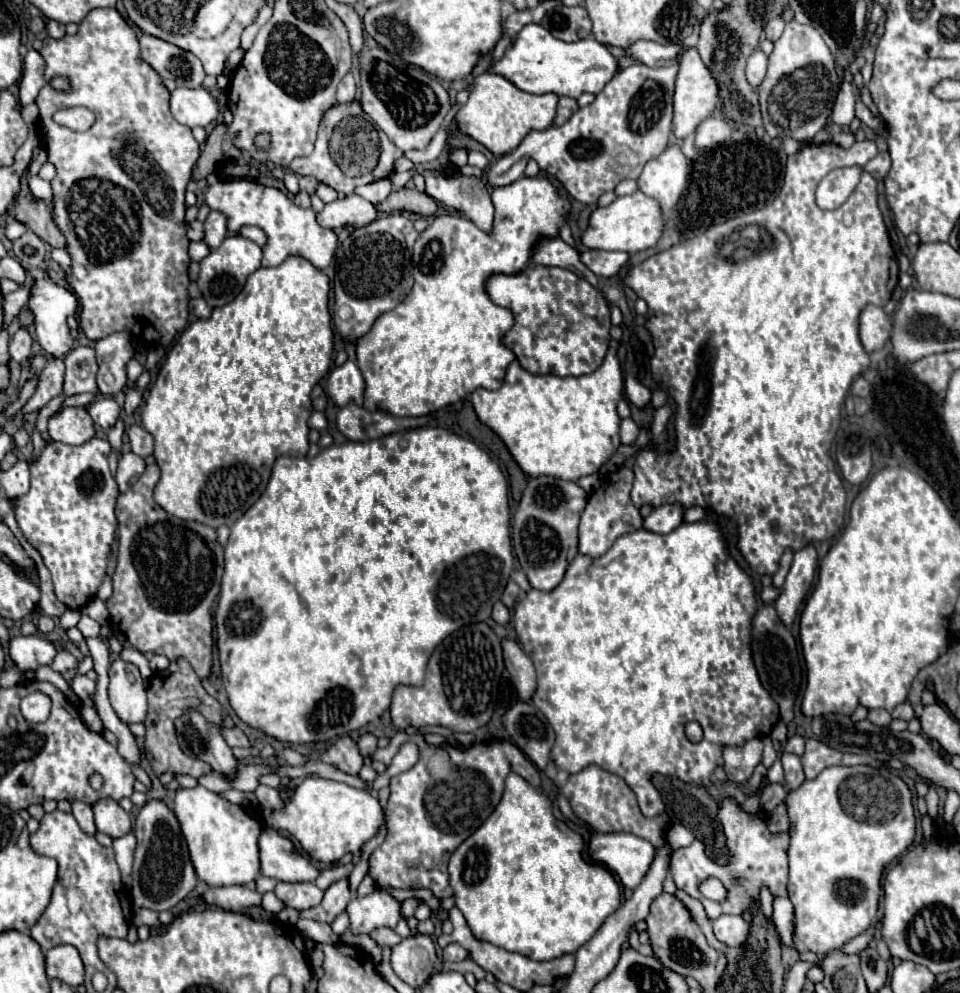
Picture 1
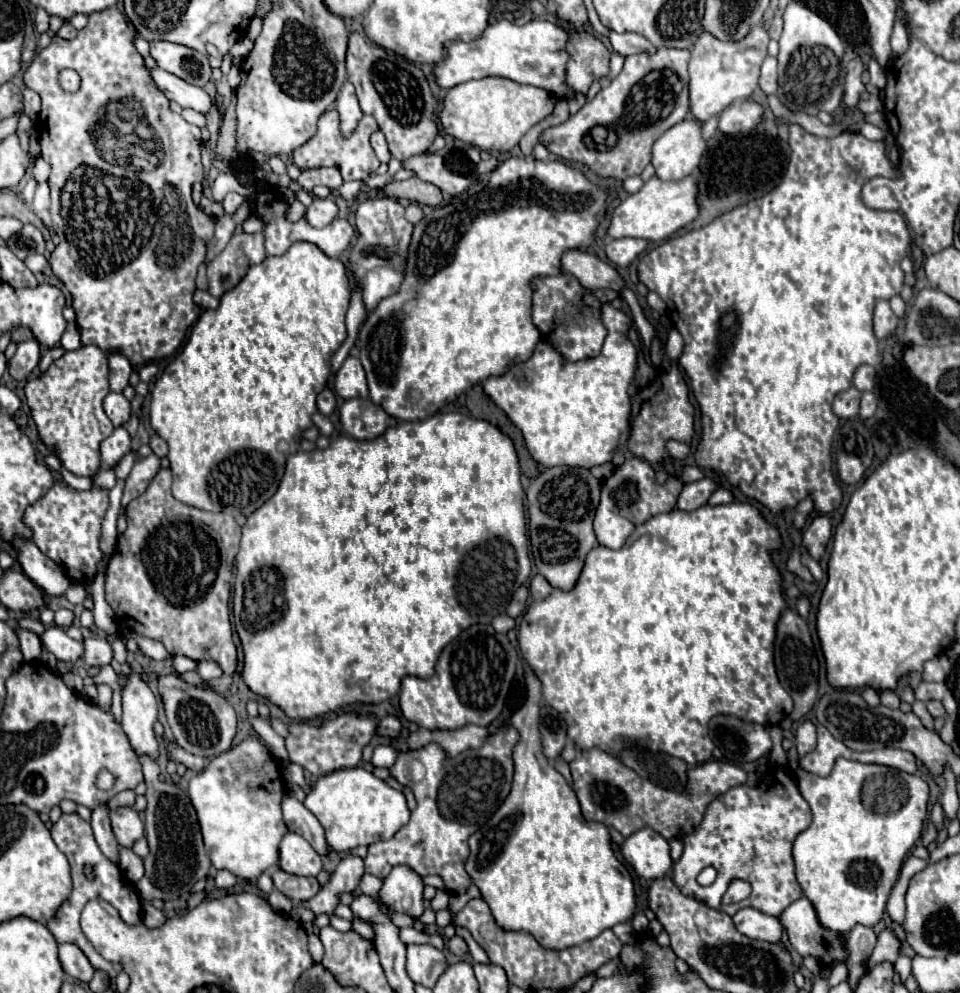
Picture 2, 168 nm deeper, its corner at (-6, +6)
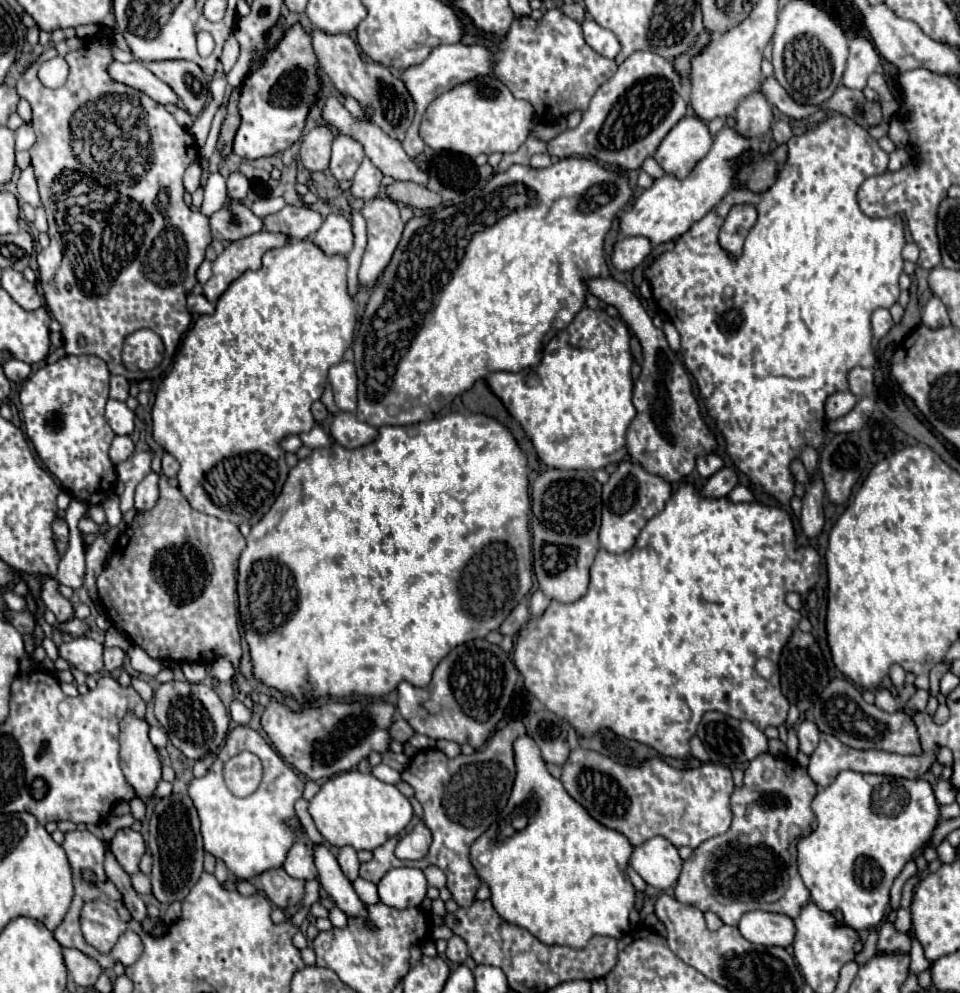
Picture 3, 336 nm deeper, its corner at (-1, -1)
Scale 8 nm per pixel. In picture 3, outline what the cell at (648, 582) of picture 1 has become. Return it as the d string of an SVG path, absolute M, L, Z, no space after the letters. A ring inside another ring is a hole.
M686 483L678 487L678 491L670 497L664 511L656 515L654 519L650 519L650 523L646 523L636 543L638 545L634 549L622 555L614 555L614 553L608 553L606 549L600 549L590 569L588 593L582 599L568 605L552 601L542 617L530 619L526 627L520 629L516 645L514 645L514 665L522 673L526 689L540 703L544 703L550 711L568 719L568 723L574 729L578 729L582 735L594 735L594 731L600 731L606 727L606 729L612 729L620 737L646 743L666 757L690 755L688 741L696 733L696 727L706 711L722 711L734 719L752 721L758 725L758 729L766 729L768 725L778 727L780 723L784 723L788 715L788 699L780 691L780 675L774 673L770 679L762 679L756 673L754 665L758 657L768 657L774 663L778 663L784 645L788 643L792 631L800 623L802 615L790 609L784 601L786 593L790 591L810 593L812 587L818 583L816 565L820 563L820 557L814 547L808 545L800 549L796 545L796 533L794 533L794 523L792 523L790 513L782 507L766 507L760 503L732 503L728 497L720 497L720 499L702 497L700 489L694 483Z

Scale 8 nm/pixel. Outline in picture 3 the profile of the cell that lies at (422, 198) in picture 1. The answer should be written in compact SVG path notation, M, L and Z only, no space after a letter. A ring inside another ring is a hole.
M394 181L386 187L386 193L396 203L404 203L414 209L434 209L442 203L438 193L432 193L424 185L416 185L412 181Z

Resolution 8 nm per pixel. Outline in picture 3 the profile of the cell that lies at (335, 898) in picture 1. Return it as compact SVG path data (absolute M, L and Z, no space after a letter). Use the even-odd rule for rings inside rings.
M350 845L340 847L340 853L338 853L336 859L338 859L338 865L342 867L344 875L346 875L350 881L354 881L354 879L358 877L358 867L360 867L360 861L358 861L358 857L356 857L356 849L350 847Z

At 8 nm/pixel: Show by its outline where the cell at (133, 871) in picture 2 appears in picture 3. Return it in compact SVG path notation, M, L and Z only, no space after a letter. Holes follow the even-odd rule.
M136 873L136 875L132 875L132 885L134 885L134 889L136 889L140 895L150 895L150 893L152 893L150 877L144 875L144 873Z

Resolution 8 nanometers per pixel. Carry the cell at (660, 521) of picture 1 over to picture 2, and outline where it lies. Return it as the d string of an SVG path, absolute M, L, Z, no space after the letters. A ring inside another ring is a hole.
M709 478L685 484L677 498L677 510L689 512L689 510L697 510L697 508L705 506L713 490L715 490L715 482Z

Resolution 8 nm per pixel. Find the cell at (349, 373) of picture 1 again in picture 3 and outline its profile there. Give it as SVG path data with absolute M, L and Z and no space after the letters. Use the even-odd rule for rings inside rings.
M342 361L328 371L328 381L334 393L334 401L340 411L356 411L356 369L354 363Z

